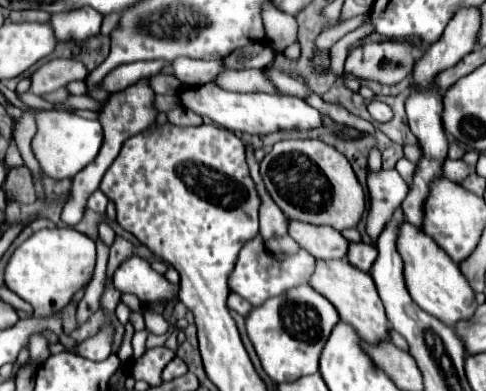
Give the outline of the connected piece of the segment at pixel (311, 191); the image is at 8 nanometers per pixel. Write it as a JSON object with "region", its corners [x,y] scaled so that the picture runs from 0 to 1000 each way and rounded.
{"region":[[[652,355],[574,361],[537,412],[537,453],[562,514],[595,560],[677,575],[693,591],[735,581],[751,540],[751,499],[722,417],[689,376]]]}

